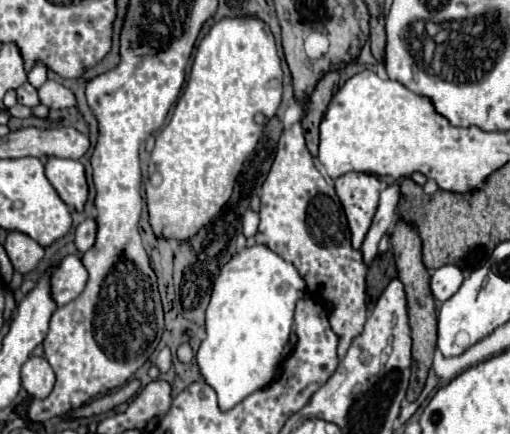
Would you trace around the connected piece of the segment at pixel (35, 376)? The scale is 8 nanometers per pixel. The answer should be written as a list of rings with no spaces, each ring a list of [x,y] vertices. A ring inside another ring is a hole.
[[[31,356],[23,368],[21,368],[21,380],[23,380],[23,388],[33,396],[43,400],[45,396],[49,396],[49,392],[53,390],[55,384],[55,372],[51,370],[49,362],[45,358],[39,356]]]

